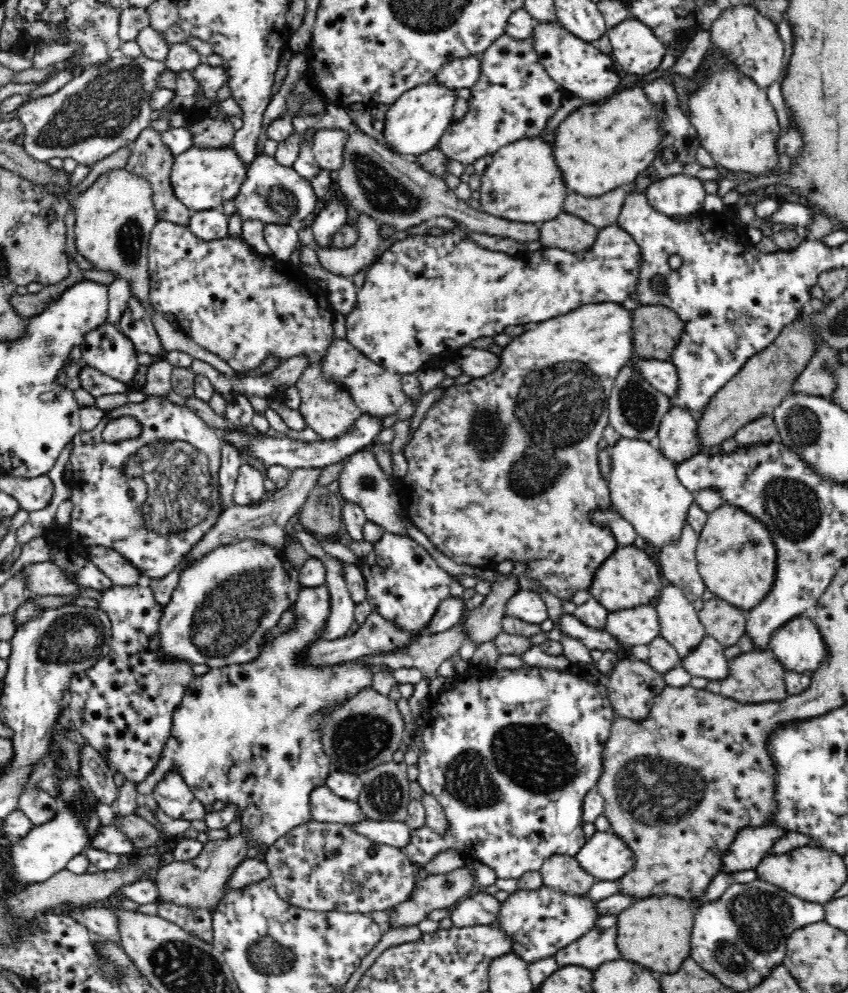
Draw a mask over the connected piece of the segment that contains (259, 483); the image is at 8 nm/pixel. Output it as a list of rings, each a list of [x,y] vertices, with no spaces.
[[[243,464],[233,492],[232,504],[256,505],[264,498],[264,477],[262,472]]]

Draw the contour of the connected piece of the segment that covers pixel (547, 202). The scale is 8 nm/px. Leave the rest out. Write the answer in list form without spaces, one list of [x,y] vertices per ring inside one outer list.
[[[541,135],[537,137],[526,137],[512,144],[502,146],[500,150],[494,152],[489,157],[490,162],[485,169],[480,184],[480,204],[484,213],[488,213],[498,218],[513,220],[514,222],[525,223],[545,223],[554,220],[562,213],[562,204],[566,200],[566,184],[562,178],[560,167],[554,159],[554,145],[546,142]]]

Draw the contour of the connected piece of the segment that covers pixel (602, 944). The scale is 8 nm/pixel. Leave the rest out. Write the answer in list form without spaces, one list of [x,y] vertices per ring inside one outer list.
[[[595,928],[556,952],[555,962],[563,966],[584,966],[598,968],[602,962],[618,960],[616,928]]]

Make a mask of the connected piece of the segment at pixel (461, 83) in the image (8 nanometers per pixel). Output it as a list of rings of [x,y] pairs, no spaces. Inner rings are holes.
[[[468,56],[468,58],[458,58],[446,64],[433,80],[456,90],[472,88],[478,82],[480,72],[482,72],[480,56]]]

